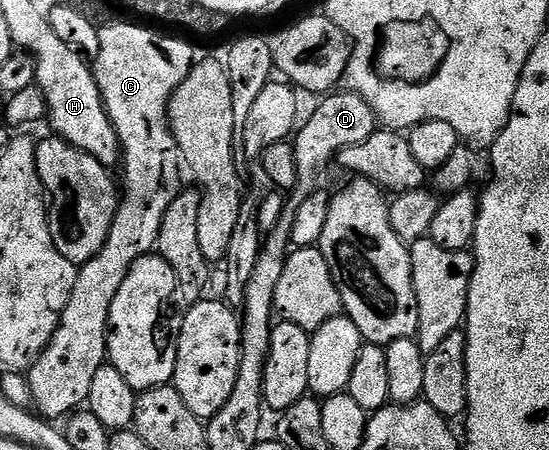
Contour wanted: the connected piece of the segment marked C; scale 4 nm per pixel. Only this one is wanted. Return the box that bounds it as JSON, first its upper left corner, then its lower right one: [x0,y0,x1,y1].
[25,22,196,420]

